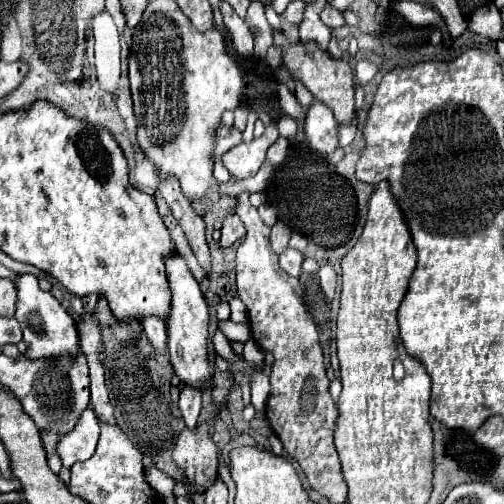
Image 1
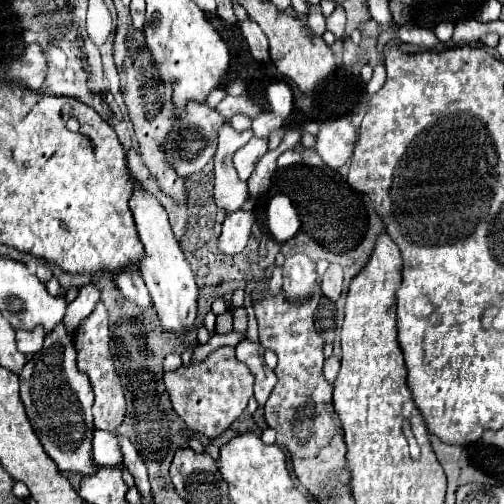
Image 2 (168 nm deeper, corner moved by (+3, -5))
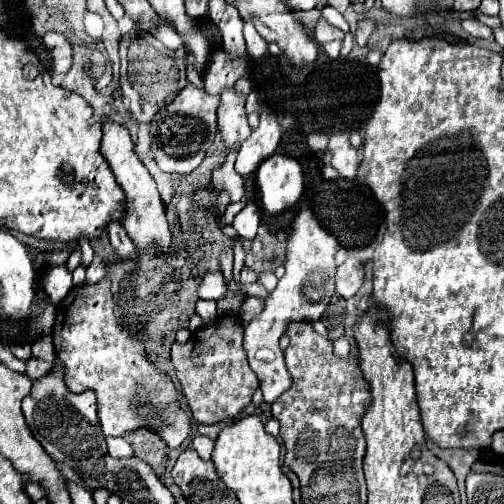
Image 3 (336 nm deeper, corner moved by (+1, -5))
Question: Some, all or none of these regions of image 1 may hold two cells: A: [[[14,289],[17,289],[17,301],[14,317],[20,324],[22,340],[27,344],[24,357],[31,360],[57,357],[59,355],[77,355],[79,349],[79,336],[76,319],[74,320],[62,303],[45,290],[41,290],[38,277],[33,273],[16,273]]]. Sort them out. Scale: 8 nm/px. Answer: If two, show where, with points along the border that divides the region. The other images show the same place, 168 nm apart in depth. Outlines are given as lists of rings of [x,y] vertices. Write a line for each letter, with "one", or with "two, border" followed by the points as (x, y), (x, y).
A: one

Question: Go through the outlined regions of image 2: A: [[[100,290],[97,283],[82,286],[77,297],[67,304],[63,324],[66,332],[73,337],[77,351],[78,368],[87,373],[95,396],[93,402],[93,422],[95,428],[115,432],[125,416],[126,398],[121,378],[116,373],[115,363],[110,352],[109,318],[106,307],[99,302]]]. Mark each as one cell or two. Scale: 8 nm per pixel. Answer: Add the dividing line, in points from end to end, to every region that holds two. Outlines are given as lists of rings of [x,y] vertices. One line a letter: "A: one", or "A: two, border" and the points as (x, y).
A: two, border (99, 302), (81, 323), (73, 338)

